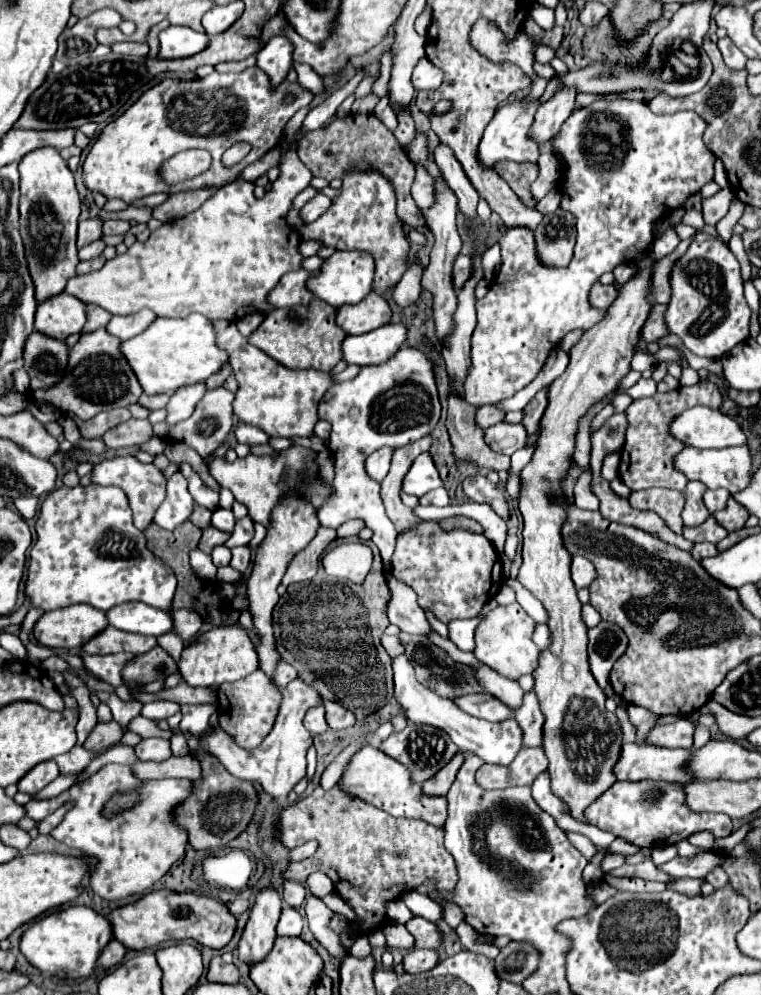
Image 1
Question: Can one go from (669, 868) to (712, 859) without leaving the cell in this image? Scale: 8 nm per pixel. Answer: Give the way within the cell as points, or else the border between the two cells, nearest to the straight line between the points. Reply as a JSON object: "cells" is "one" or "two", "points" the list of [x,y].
{"cells":"one","points":[[691,866]]}

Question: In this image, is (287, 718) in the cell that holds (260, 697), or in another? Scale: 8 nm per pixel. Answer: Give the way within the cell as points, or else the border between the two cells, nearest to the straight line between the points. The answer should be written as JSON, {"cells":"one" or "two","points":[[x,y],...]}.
{"cells":"two","points":[[219,725],[220,728],[234,738],[237,746],[253,751],[263,743],[263,740],[273,729],[282,700],[280,689]]}

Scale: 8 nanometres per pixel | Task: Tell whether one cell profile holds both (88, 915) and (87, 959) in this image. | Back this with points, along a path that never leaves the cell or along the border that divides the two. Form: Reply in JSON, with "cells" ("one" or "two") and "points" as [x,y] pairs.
{"cells":"one","points":[[85,957]]}

